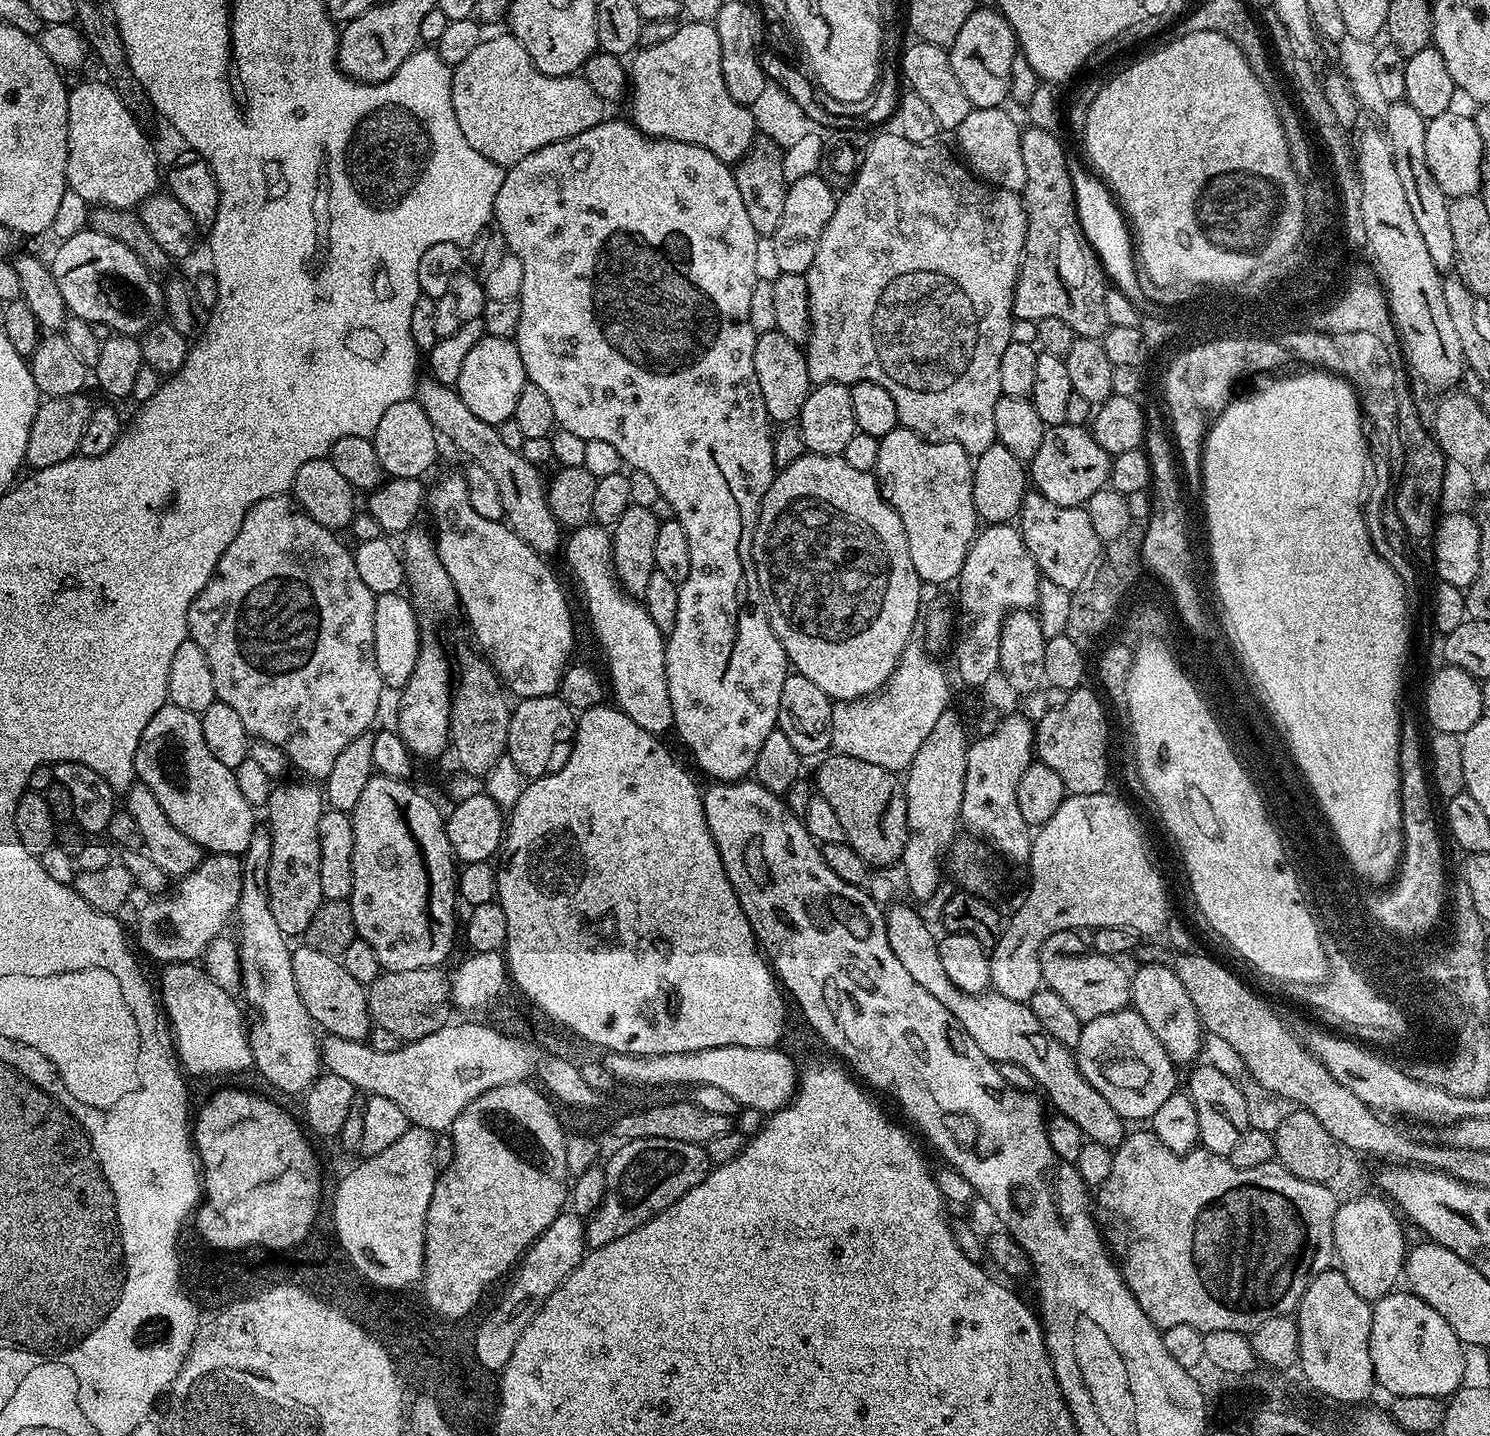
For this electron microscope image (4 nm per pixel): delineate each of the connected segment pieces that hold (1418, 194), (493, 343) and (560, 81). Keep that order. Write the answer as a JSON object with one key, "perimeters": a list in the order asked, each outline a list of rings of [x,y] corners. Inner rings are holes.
{"perimeters":[[[[1392,102],[1389,106],[1388,117],[1382,121],[1382,131],[1388,137],[1388,145],[1394,158],[1394,166],[1398,170],[1398,179],[1402,181],[1402,187],[1406,193],[1406,202],[1410,202],[1410,211],[1414,214],[1414,222],[1418,226],[1418,231],[1422,234],[1423,241],[1426,242],[1426,251],[1430,254],[1430,262],[1439,270],[1451,269],[1456,263],[1454,237],[1450,232],[1449,215],[1447,213],[1449,197],[1444,195],[1442,186],[1434,182],[1434,174],[1430,174],[1430,166],[1426,166],[1426,130],[1428,120],[1414,110],[1406,102]]],[[[485,334],[478,346],[470,350],[454,387],[471,413],[484,422],[497,426],[512,419],[514,406],[518,406],[518,394],[522,394],[525,383],[522,354],[518,354],[515,339],[507,340]]],[[[511,34],[485,39],[452,74],[452,105],[466,142],[501,166],[514,165],[542,146],[598,126],[606,118],[604,104],[605,97],[594,94],[583,75],[542,74]]]]}

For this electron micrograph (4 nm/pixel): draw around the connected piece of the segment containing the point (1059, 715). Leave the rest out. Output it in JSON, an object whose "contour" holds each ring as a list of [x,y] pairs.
{"contour":[[[1081,686],[1069,691],[1066,702],[1057,708],[1048,708],[1045,716],[1035,721],[1035,755],[1039,763],[1050,766],[1071,795],[1098,794],[1108,785],[1108,716],[1100,700]]]}

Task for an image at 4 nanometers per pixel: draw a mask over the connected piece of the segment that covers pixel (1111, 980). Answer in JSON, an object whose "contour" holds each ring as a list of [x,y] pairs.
{"contour":[[[1079,931],[1055,932],[1042,942],[1040,947],[1040,978],[1041,981],[1082,1022],[1105,1016],[1107,1012],[1123,1012],[1129,1007],[1131,996],[1131,979],[1129,969],[1120,965],[1119,959],[1104,956],[1096,951],[1087,939],[1083,940]]]}

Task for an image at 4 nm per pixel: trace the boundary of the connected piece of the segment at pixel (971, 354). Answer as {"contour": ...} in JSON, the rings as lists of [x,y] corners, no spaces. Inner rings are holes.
{"contour":[[[895,131],[888,132],[885,136],[880,136],[868,148],[868,153],[862,156],[858,167],[851,177],[848,189],[836,201],[836,209],[832,211],[832,217],[828,225],[824,227],[824,232],[820,235],[820,244],[816,248],[814,254],[814,262],[806,273],[808,281],[808,319],[810,321],[810,340],[820,344],[820,349],[807,349],[808,358],[808,374],[816,384],[837,384],[853,385],[857,382],[875,382],[880,384],[890,394],[890,398],[894,398],[894,406],[896,407],[897,421],[903,427],[912,429],[913,432],[925,437],[931,438],[936,442],[955,442],[961,444],[968,455],[975,458],[991,446],[997,443],[996,431],[994,430],[994,406],[1002,395],[1000,390],[1000,379],[998,378],[998,366],[1002,358],[1002,350],[1006,350],[1006,346],[1011,341],[1011,326],[1014,323],[1012,315],[1012,291],[1016,289],[1016,275],[1020,272],[1020,261],[1024,258],[1024,235],[1028,233],[1028,216],[1024,213],[1024,201],[1015,192],[1007,192],[1004,188],[989,186],[987,183],[981,182],[963,163],[955,164],[950,157],[944,152],[939,152],[934,146],[928,144],[913,144],[904,139]]]}

